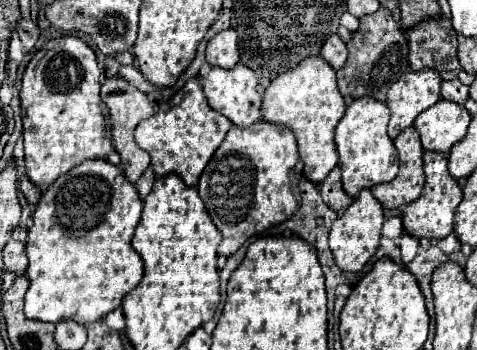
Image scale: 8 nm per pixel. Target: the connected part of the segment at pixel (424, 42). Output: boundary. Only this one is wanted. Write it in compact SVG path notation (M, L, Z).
M448 18L422 20L408 32L410 46L410 70L436 70L440 78L454 80L460 72L460 62L456 56L458 40Z

